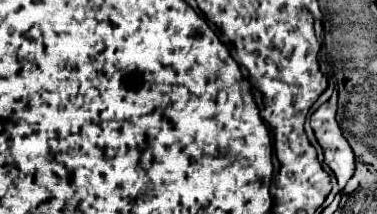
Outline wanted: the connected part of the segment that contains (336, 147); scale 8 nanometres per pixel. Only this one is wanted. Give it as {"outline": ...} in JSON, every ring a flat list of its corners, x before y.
{"outline":[[335,90,331,99,325,101,325,105,321,105,321,109,313,113,313,131,315,131,317,143,323,149,325,165,335,177,339,189,343,189,355,171,355,155,335,121,337,107,338,91]]}

